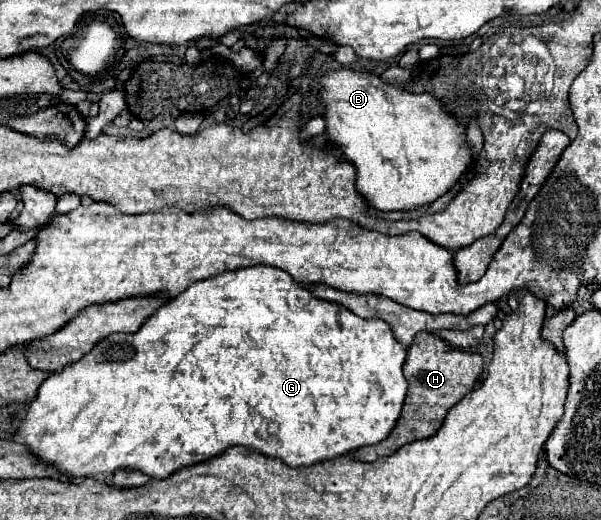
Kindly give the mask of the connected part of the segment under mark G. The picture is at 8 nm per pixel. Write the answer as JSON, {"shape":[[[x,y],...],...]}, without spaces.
{"shape":[[[253,265],[235,271],[225,271],[211,279],[203,279],[189,285],[177,299],[167,301],[157,313],[153,313],[137,333],[115,333],[109,339],[95,345],[95,349],[87,353],[81,361],[65,367],[59,373],[51,373],[43,381],[37,397],[27,405],[29,409],[25,417],[17,419],[17,427],[21,437],[27,441],[31,451],[37,457],[41,457],[41,461],[55,465],[61,473],[67,473],[71,479],[107,477],[109,481],[117,469],[139,469],[149,477],[165,479],[175,471],[203,463],[233,445],[253,447],[255,451],[267,457],[277,457],[285,461],[289,467],[309,467],[321,461],[335,459],[339,455],[347,455],[359,447],[379,443],[393,431],[407,393],[407,381],[403,377],[405,355],[407,349],[393,337],[393,331],[389,329],[389,325],[385,325],[385,321],[361,319],[343,305],[313,297],[311,291],[295,283],[289,273],[269,265]]]}

